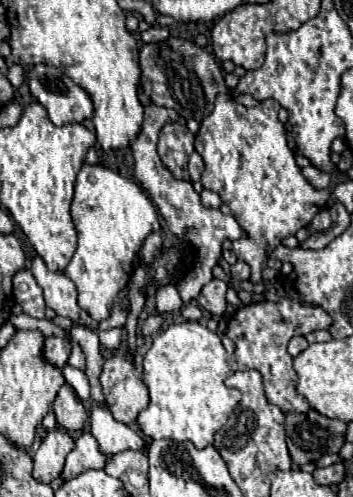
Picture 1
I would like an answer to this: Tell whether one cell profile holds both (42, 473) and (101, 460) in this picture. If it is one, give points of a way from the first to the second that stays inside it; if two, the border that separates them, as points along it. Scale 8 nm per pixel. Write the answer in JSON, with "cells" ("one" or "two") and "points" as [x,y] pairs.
{"cells":"two","points":[[60,477],[67,456],[69,455],[69,452],[71,452],[71,450],[75,448],[75,436]]}

